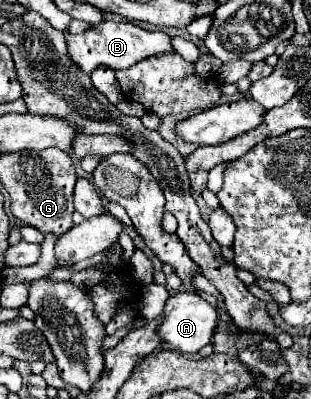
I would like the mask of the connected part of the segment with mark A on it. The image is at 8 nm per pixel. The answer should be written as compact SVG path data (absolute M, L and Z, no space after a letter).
M181 292L181 294L169 296L165 310L163 310L163 322L161 326L157 326L157 334L173 350L179 350L183 354L197 354L205 344L211 342L217 320L219 320L217 308L205 302L197 292Z

